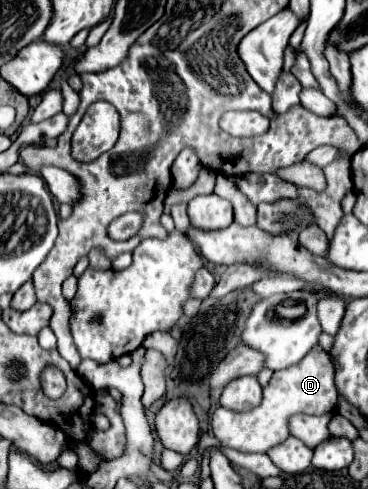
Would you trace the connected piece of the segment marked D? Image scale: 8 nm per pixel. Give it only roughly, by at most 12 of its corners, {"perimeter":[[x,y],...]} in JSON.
{"perimeter":[[318,344],[274,372],[260,406],[216,408],[220,446],[268,452],[292,414],[336,410],[334,364]]}

